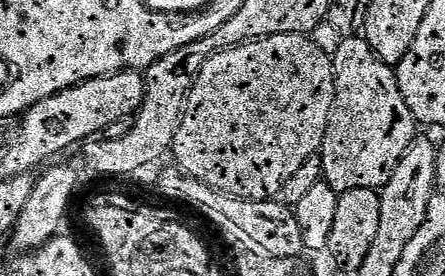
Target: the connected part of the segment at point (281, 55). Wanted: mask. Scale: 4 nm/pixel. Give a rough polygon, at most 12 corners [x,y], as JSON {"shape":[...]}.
{"shape":[[277,34],[214,52],[174,163],[278,197],[323,147],[335,65]]}

